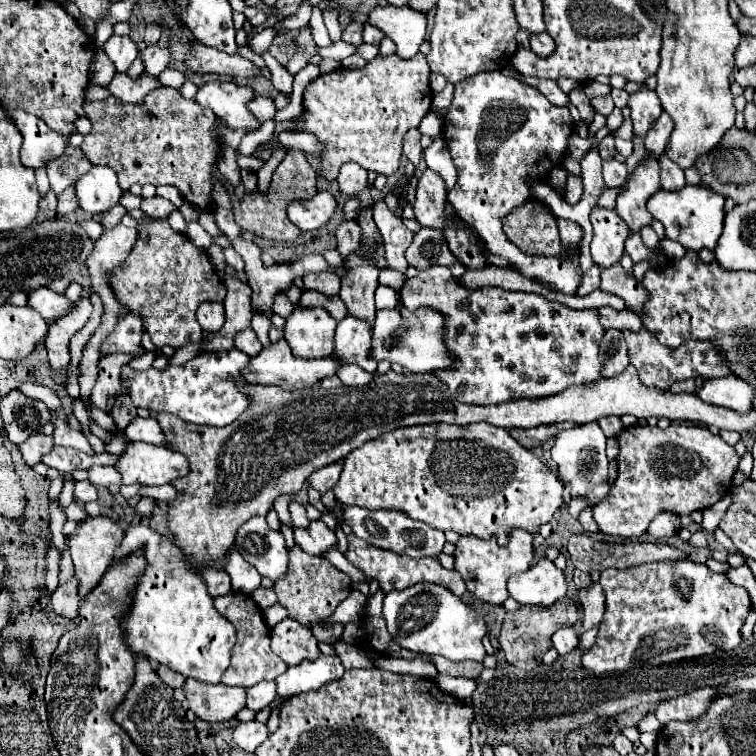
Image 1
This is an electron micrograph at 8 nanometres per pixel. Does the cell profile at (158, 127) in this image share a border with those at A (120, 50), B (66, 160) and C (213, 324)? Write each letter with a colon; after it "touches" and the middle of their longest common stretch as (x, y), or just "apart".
A: apart
B: touches (85, 156)
C: apart

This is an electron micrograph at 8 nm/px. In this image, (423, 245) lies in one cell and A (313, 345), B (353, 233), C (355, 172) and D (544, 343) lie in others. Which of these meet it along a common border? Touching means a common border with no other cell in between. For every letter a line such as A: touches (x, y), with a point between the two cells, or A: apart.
A: apart
B: apart
C: apart
D: touches (443, 265)

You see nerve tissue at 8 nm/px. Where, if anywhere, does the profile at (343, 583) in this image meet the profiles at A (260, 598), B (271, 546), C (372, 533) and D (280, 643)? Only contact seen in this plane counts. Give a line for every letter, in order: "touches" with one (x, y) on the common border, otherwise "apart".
A: touches (275, 593)
B: touches (288, 567)
C: apart
D: touches (299, 621)

